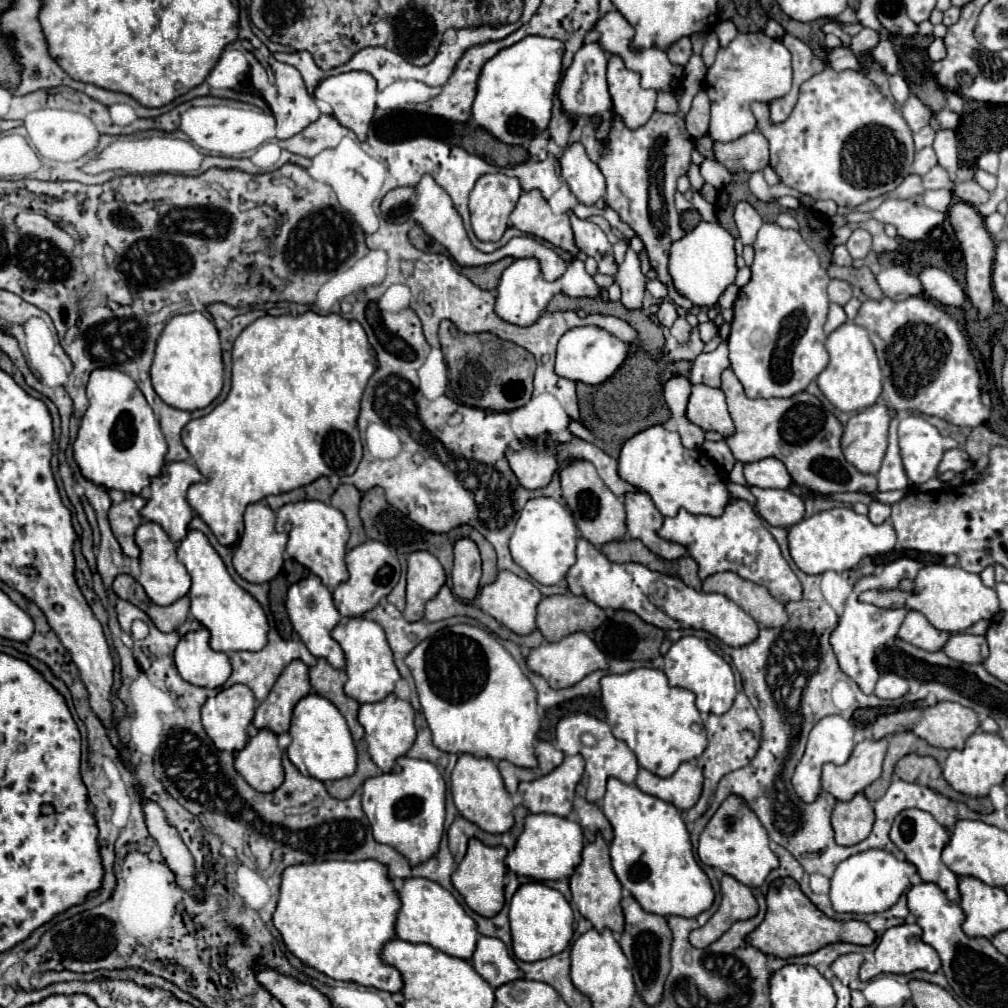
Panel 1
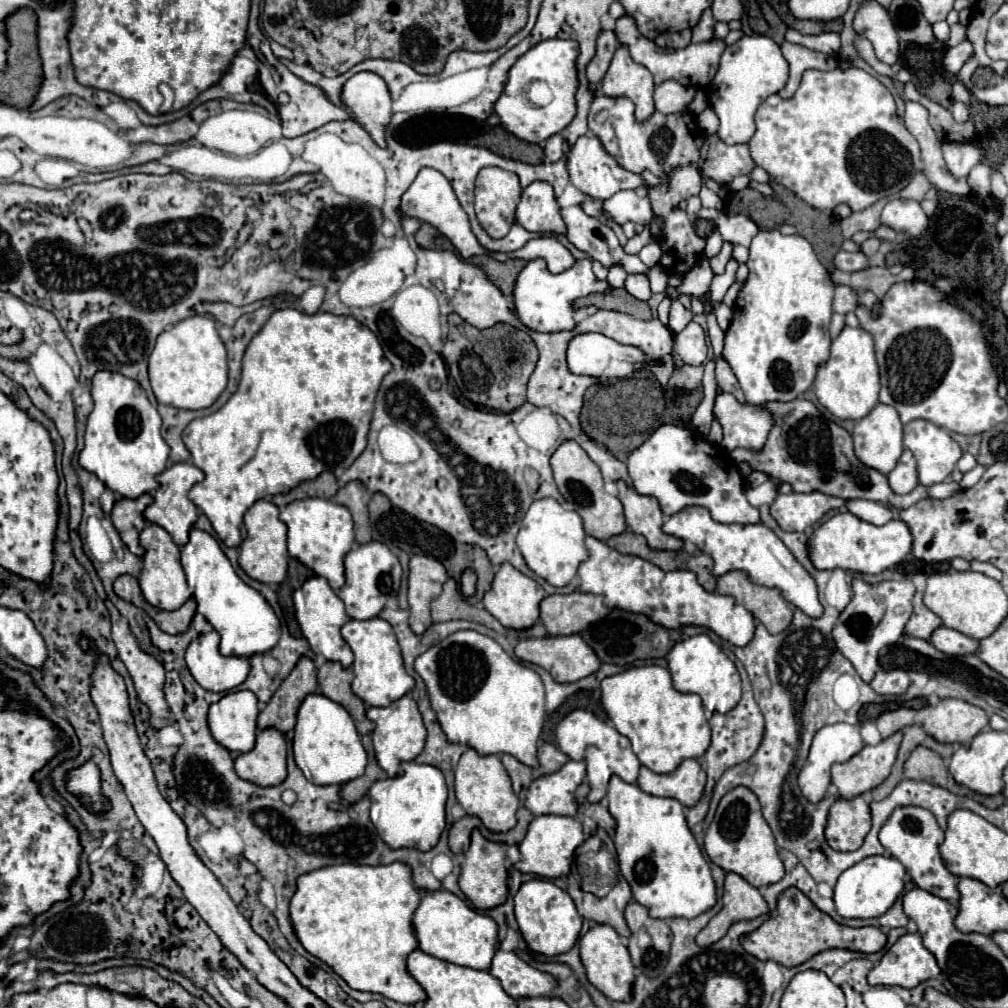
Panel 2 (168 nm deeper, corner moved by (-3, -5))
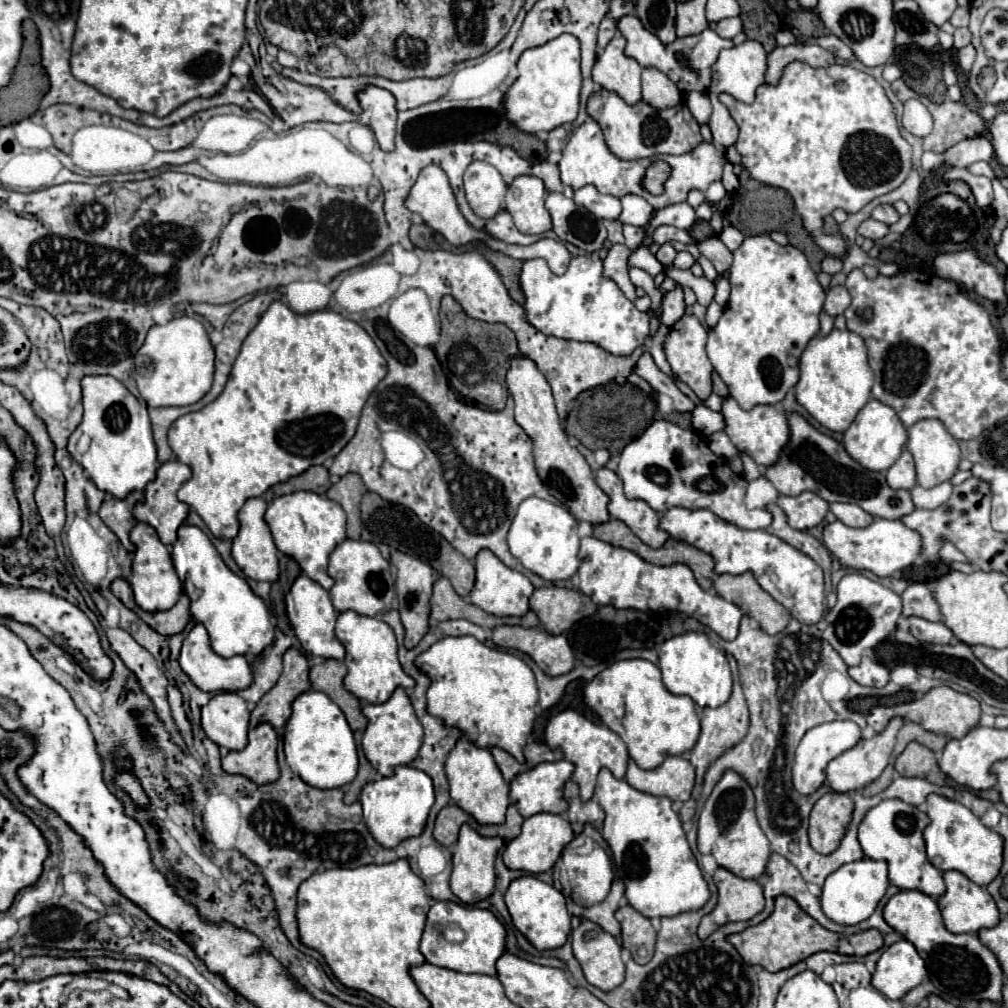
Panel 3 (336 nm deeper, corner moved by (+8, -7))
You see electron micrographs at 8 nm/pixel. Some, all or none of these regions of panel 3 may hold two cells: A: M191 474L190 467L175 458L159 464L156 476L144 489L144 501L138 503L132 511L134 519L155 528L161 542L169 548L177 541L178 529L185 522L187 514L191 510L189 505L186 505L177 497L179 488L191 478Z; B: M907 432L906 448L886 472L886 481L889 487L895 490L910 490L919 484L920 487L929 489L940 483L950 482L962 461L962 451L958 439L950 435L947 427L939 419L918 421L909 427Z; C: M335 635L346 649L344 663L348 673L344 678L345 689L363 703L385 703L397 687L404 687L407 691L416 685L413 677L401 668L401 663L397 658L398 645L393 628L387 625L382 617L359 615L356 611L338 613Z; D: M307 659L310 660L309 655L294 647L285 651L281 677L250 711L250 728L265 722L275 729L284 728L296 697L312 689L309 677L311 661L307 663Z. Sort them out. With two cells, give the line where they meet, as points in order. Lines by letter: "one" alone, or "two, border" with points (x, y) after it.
A: one
B: two, border (906, 448), (913, 457), (917, 483)
C: one
D: one

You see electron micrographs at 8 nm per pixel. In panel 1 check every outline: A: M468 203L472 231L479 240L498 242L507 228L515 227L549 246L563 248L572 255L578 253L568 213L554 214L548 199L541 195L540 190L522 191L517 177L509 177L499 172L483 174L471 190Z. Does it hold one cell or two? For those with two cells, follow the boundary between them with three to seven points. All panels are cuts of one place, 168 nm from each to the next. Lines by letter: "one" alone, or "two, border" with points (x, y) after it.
A: two, border (522, 191), (508, 215), (510, 226)

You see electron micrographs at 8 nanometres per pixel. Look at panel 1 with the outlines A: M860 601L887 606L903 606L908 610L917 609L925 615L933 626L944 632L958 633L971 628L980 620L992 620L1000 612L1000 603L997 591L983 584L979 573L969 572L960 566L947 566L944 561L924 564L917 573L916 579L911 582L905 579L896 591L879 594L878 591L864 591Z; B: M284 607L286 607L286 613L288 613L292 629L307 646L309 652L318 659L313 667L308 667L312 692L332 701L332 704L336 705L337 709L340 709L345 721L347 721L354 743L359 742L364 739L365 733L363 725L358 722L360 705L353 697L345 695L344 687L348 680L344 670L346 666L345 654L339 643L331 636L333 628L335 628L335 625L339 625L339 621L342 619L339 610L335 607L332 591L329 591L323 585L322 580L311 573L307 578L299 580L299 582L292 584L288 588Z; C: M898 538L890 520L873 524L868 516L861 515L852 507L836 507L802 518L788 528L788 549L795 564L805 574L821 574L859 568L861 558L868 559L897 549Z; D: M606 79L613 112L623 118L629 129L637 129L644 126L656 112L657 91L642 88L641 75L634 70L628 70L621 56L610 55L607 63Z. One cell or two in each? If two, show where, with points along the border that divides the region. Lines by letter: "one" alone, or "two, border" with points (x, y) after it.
A: one
B: two, border (317, 658), (324, 657), (334, 667), (343, 669)
C: one
D: one

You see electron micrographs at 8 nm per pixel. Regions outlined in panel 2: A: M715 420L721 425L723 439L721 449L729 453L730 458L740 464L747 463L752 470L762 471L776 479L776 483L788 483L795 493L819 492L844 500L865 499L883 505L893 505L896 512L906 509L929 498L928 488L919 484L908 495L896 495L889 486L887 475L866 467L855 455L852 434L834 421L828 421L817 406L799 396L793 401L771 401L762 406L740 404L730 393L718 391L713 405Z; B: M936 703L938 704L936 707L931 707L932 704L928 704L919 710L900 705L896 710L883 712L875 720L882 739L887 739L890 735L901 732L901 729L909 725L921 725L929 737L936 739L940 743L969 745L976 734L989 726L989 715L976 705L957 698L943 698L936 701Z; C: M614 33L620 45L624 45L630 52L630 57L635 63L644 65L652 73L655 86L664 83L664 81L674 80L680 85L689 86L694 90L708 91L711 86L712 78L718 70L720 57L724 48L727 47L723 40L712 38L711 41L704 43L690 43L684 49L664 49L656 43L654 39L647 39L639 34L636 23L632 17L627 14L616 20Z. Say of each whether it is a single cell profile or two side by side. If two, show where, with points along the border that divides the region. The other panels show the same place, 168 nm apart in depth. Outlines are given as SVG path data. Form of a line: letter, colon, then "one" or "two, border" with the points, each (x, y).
A: two, border (761, 407), (767, 410), (772, 419), (762, 446), (757, 450), (736, 447), (729, 453)
B: one
C: one

